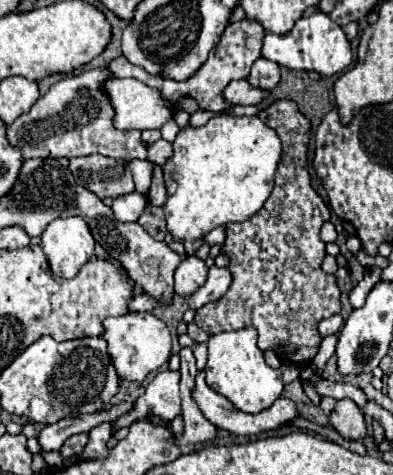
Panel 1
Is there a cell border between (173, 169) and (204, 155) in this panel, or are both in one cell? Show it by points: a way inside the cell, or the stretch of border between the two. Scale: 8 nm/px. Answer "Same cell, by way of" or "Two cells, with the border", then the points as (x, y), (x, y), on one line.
Same cell, by way of (189, 165)

